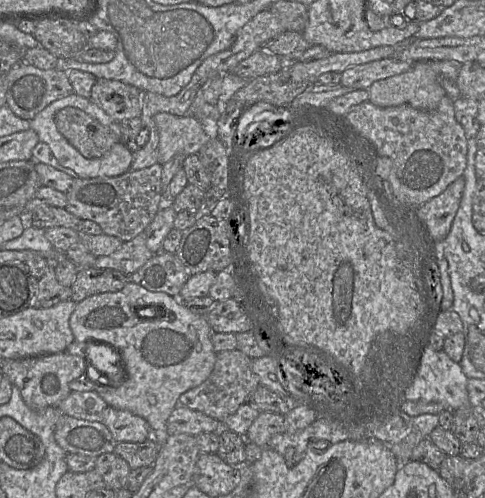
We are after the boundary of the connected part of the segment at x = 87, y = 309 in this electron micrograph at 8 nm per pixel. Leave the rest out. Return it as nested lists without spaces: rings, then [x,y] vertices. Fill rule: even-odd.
[[[128,281],[120,291],[95,294],[77,303],[69,323],[76,342],[101,341],[119,349],[124,360],[122,371],[126,372],[125,378],[118,386],[100,385],[96,392],[110,407],[127,410],[144,418],[151,428],[151,437],[160,446],[163,445],[169,436],[168,418],[179,405],[181,394],[204,382],[214,368],[217,356],[211,341],[214,332],[206,316],[191,312],[179,297],[170,296],[165,292],[151,292],[139,284]],[[145,307],[157,309],[159,315],[153,318],[140,318],[137,309]]]

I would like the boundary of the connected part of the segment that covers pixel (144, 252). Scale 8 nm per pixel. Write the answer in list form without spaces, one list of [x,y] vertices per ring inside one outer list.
[[[143,231],[112,254],[96,257],[93,267],[114,269],[130,276],[154,255],[146,246],[146,232]]]

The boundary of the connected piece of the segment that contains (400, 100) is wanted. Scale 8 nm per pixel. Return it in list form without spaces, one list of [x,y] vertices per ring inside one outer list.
[[[455,61],[416,62],[410,70],[404,73],[374,82],[367,89],[369,102],[381,108],[408,104],[418,110],[434,110],[446,95],[446,90],[440,83],[440,78],[456,81],[462,64]]]

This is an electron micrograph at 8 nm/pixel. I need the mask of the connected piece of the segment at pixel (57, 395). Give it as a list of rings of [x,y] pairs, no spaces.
[[[67,351],[36,357],[6,360],[1,372],[17,386],[25,404],[34,411],[57,407],[71,393],[69,384],[86,370],[86,358]]]

